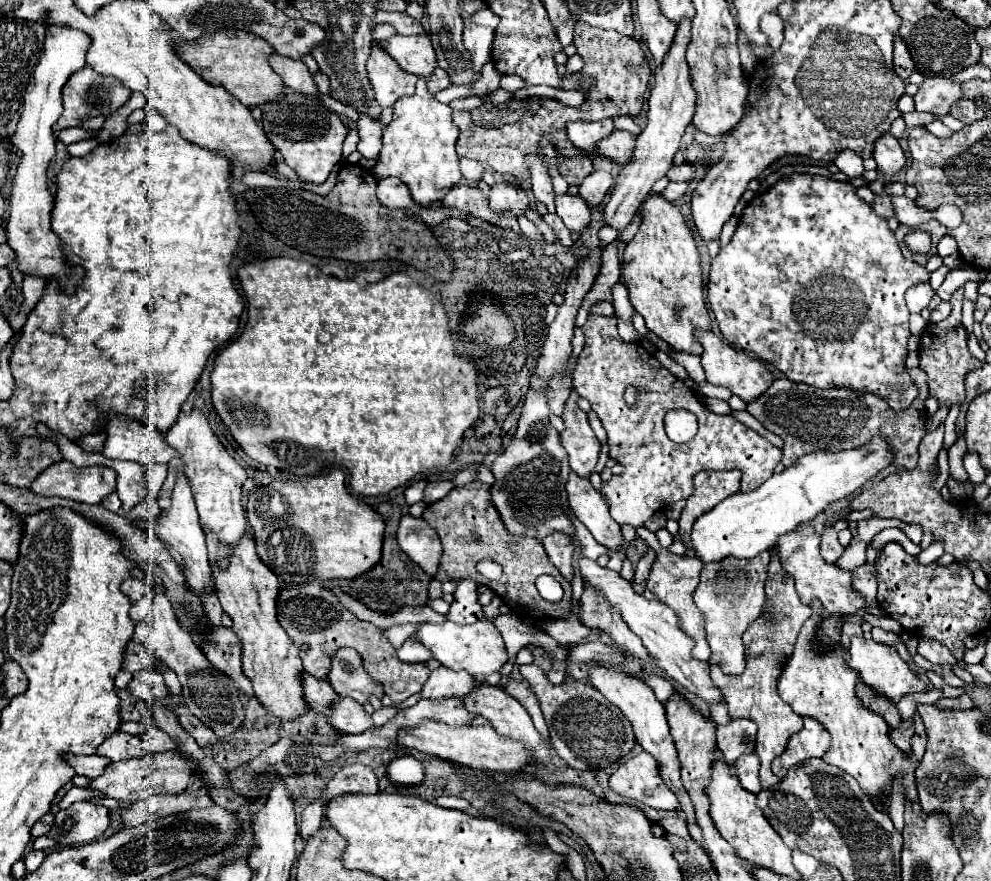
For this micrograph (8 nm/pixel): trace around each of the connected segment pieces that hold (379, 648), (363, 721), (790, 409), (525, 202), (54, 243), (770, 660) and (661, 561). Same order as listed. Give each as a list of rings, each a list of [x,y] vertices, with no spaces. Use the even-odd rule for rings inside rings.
[[[313,581],[313,583],[305,583],[299,587],[281,591],[279,601],[277,601],[277,617],[279,617],[281,627],[285,629],[285,633],[297,647],[307,645],[307,649],[301,649],[301,659],[303,659],[305,673],[307,675],[311,673],[311,677],[315,677],[315,679],[327,681],[329,671],[331,671],[331,657],[341,647],[357,649],[357,653],[363,659],[365,671],[371,677],[375,677],[375,681],[383,683],[385,695],[395,705],[405,701],[407,697],[419,693],[423,683],[431,675],[431,669],[425,663],[399,661],[393,645],[383,635],[383,629],[373,623],[359,621],[347,607],[341,605],[341,601],[331,591],[325,591],[325,595],[323,595],[321,581]]]
[[[339,699],[331,707],[329,721],[343,735],[347,735],[347,733],[363,733],[365,729],[375,727],[371,715],[363,709],[363,705],[359,705],[357,701],[351,701],[351,699]]]
[[[913,369],[913,381],[919,385],[919,395],[905,411],[893,413],[889,405],[873,395],[851,389],[813,389],[809,385],[793,383],[789,379],[777,379],[763,397],[751,401],[747,411],[763,423],[769,431],[777,433],[785,441],[783,465],[793,465],[801,455],[811,451],[843,451],[855,449],[871,441],[881,431],[893,447],[895,465],[903,469],[917,467],[917,447],[925,437],[925,397],[929,397],[927,375],[923,369]]]
[[[495,185],[491,187],[491,197],[489,197],[489,207],[497,213],[509,211],[513,213],[513,217],[521,217],[525,215],[527,209],[531,209],[529,205],[529,197],[523,189],[515,189],[511,185]]]
[[[47,25],[43,55],[35,67],[33,81],[25,91],[25,109],[11,139],[21,153],[21,159],[13,177],[13,191],[9,199],[11,213],[7,221],[7,243],[15,251],[19,269],[23,273],[35,273],[43,279],[57,279],[65,285],[67,293],[75,291],[75,285],[83,277],[83,269],[71,269],[71,265],[67,265],[59,245],[59,237],[55,237],[55,233],[51,231],[53,195],[47,189],[47,165],[55,155],[55,133],[51,127],[63,113],[61,89],[67,79],[85,65],[89,43],[91,37],[79,29],[73,29],[69,25]]]
[[[777,555],[771,557],[769,575],[765,581],[765,593],[767,603],[763,608],[762,615],[751,623],[751,627],[743,635],[743,643],[745,643],[745,651],[747,651],[747,669],[739,677],[725,677],[717,665],[711,665],[711,679],[725,695],[729,715],[745,717],[745,719],[751,719],[757,723],[759,731],[757,731],[755,753],[759,755],[759,761],[761,761],[759,779],[761,779],[761,787],[769,789],[781,781],[779,777],[773,775],[771,761],[785,751],[789,737],[793,733],[797,733],[799,727],[803,725],[803,717],[799,717],[779,697],[777,681],[779,681],[779,675],[783,671],[783,661],[785,661],[785,657],[791,655],[803,623],[811,617],[811,607],[803,605],[797,597],[791,575],[781,569],[781,561]]]
[[[644,526],[636,528],[636,533],[637,536],[644,538],[647,545],[653,548],[657,555],[657,559],[651,567],[651,575],[647,579],[647,589],[653,591],[661,601],[665,601],[679,615],[683,631],[695,639],[693,655],[701,661],[709,661],[711,651],[709,651],[709,643],[705,639],[705,617],[693,601],[693,591],[699,585],[699,573],[703,569],[703,563],[697,557],[691,557],[691,555],[673,555],[673,553],[669,553],[667,548],[660,545],[656,535]]]

